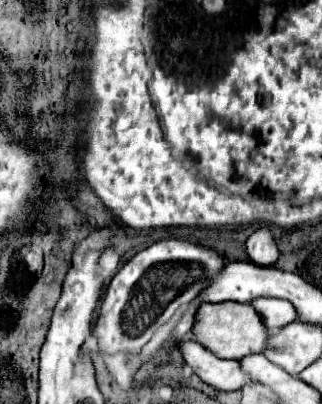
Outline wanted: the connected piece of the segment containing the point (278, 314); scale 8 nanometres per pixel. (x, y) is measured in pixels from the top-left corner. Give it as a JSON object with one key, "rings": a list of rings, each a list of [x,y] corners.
{"rings":[[[256,298],[250,304],[256,308],[260,318],[264,318],[264,326],[268,326],[268,332],[274,332],[298,318],[294,306],[288,300]]]}

